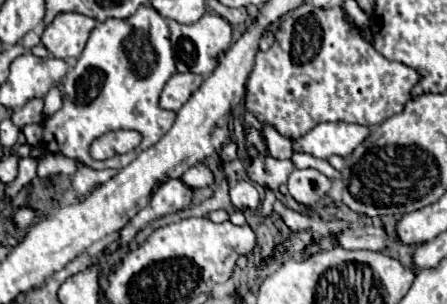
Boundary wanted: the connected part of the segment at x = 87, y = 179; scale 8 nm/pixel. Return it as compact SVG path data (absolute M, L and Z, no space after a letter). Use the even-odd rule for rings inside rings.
M80 164L80 170L72 176L72 186L76 190L78 202L82 202L96 186L108 182L116 174L118 174L118 170L112 170L112 168L108 168L106 172L98 172L98 170L92 170L92 168Z

